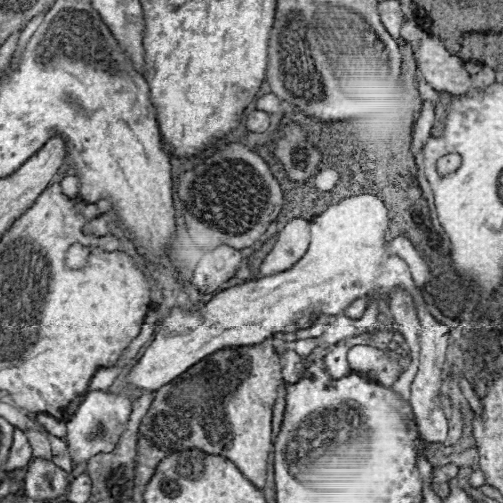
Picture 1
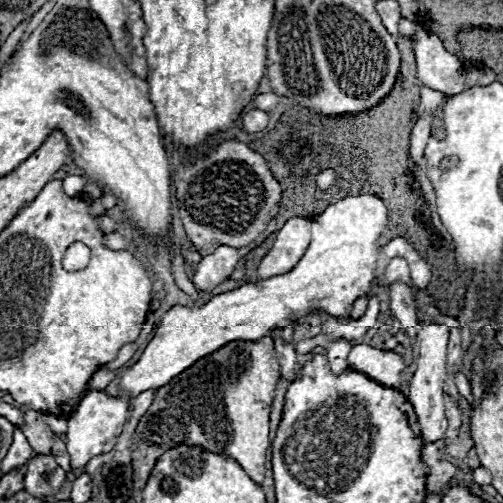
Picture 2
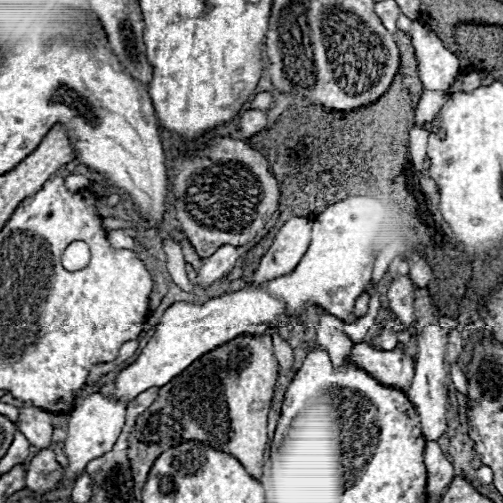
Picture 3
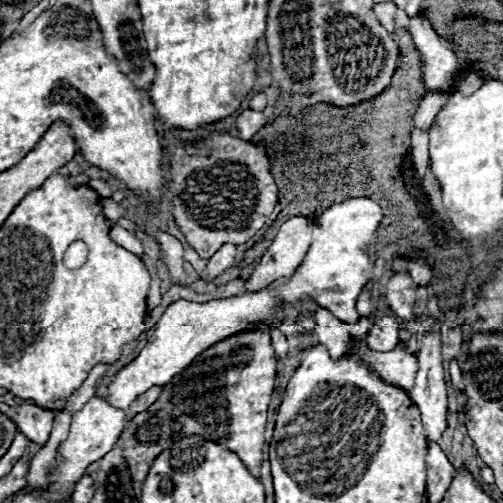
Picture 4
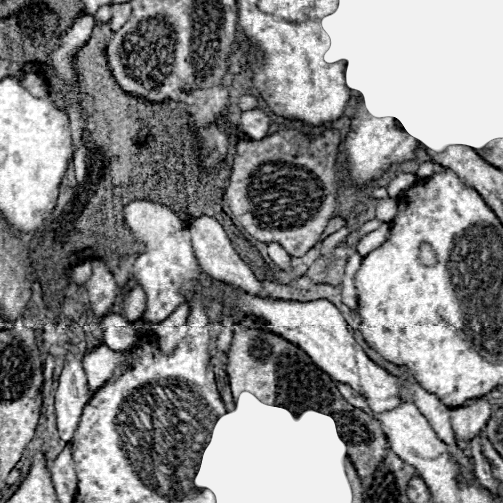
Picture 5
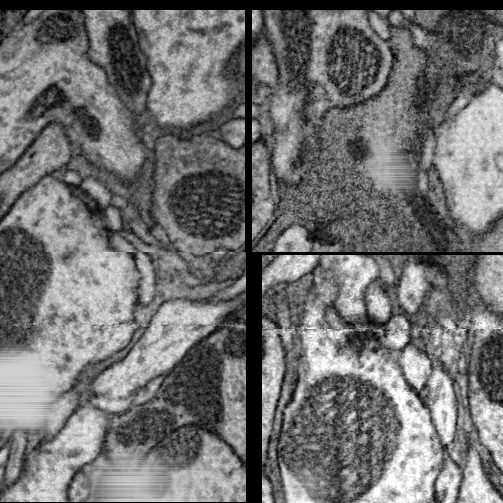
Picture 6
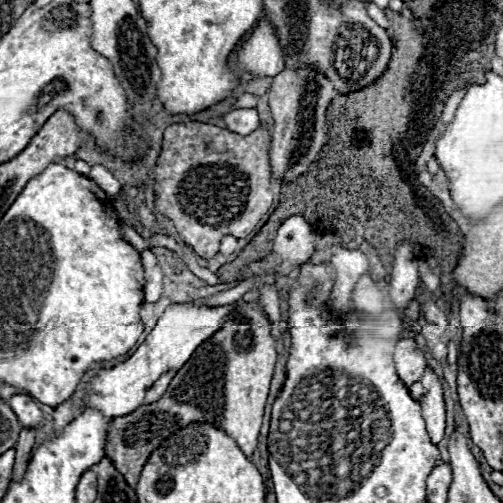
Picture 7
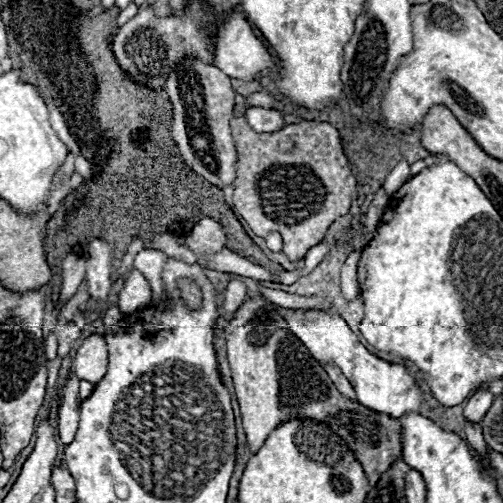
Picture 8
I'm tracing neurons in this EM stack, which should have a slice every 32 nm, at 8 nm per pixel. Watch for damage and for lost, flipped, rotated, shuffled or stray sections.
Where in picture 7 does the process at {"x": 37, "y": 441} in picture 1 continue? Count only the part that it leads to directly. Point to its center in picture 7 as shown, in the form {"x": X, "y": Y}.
{"x": 30, "y": 415}

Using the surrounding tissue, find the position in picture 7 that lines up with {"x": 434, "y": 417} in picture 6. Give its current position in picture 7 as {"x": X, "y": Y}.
{"x": 424, "y": 414}

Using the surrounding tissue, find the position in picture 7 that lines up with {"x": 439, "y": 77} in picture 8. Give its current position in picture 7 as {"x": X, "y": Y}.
{"x": 63, "y": 77}

